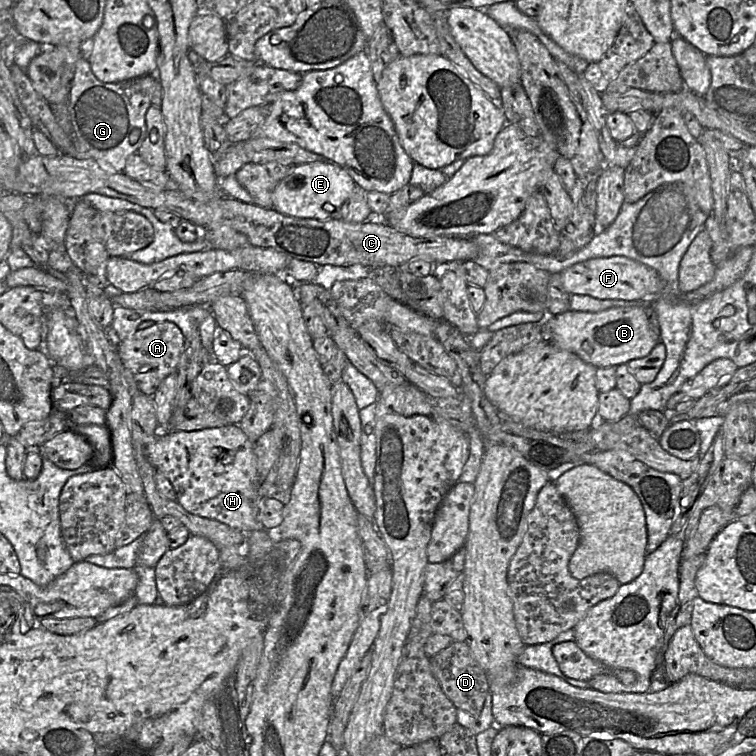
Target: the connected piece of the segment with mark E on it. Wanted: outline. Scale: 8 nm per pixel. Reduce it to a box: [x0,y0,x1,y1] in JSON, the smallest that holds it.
[272,161,356,219]

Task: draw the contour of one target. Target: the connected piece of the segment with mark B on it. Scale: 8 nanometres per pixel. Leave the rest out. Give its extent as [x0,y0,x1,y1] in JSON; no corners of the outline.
[545,305,660,368]

